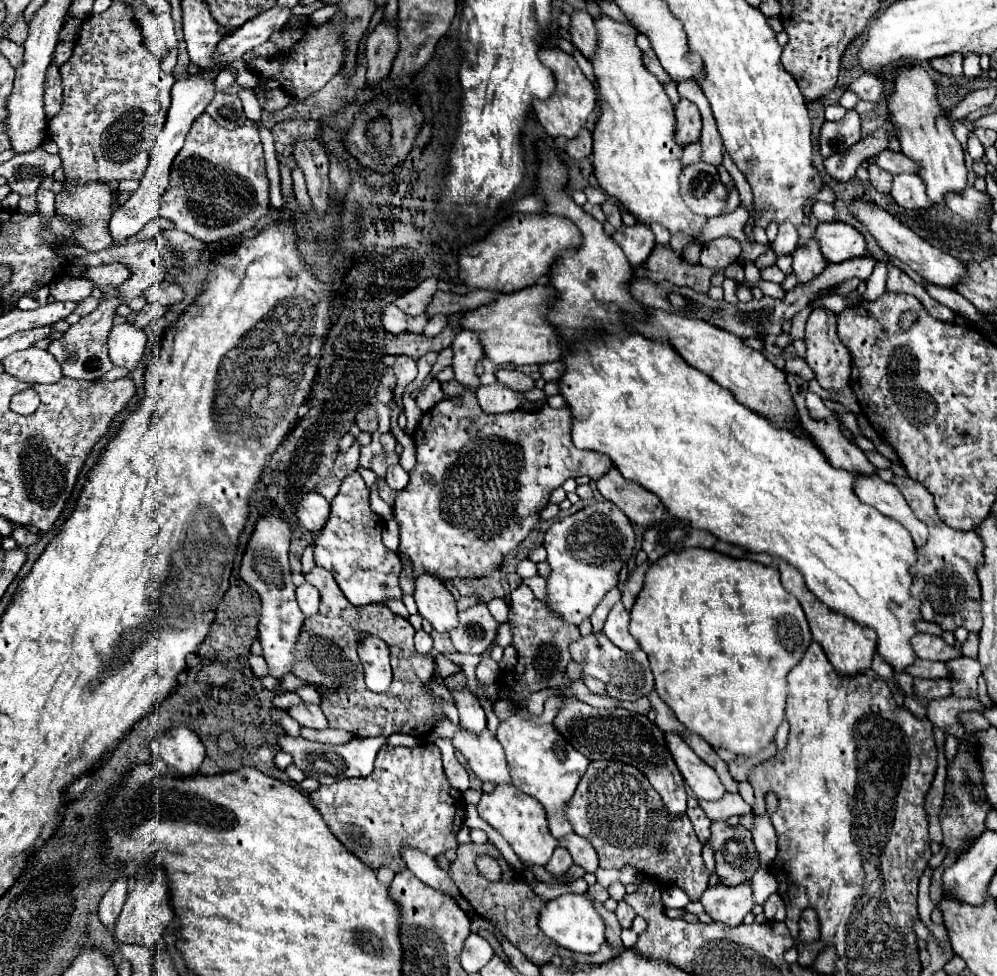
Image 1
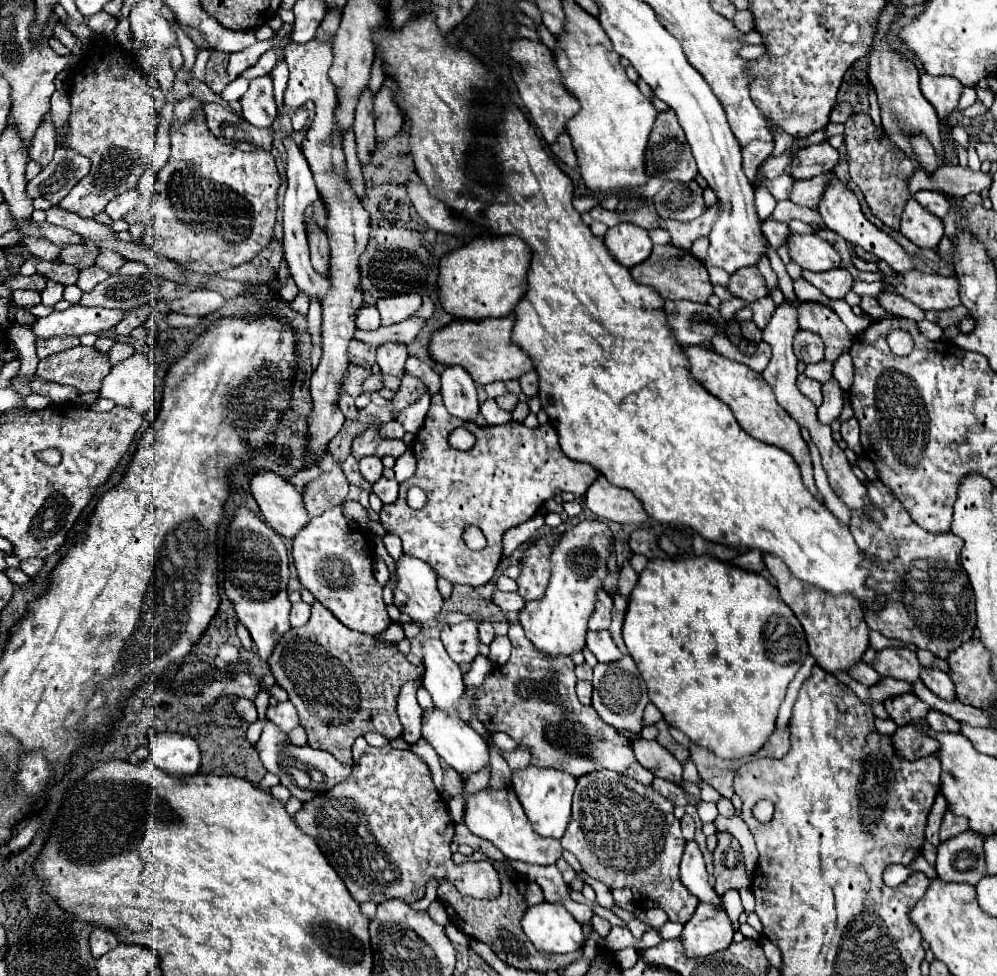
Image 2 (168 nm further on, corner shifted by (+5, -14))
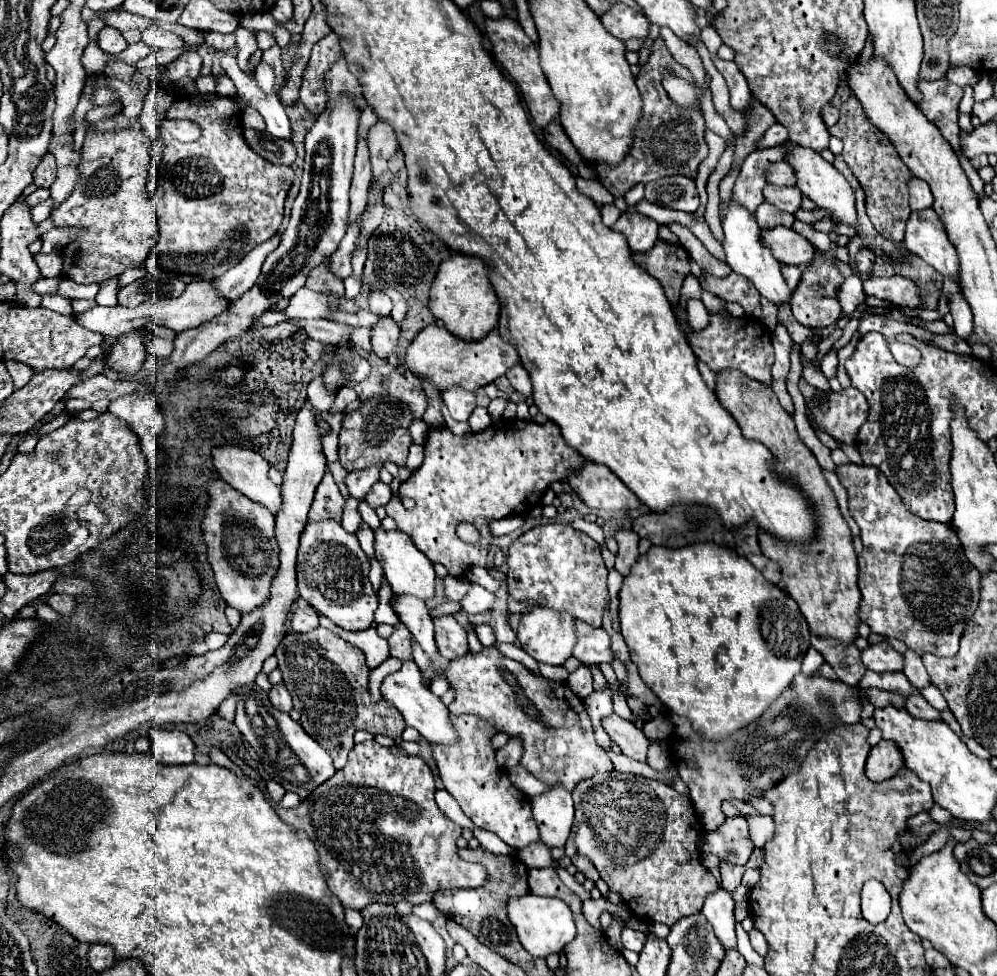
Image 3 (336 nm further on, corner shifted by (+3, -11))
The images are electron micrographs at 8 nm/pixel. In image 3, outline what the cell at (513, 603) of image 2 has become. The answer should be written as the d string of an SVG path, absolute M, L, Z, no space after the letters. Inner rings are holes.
M473 583L471 589L467 591L467 595L461 599L461 609L467 615L477 615L477 613L489 611L493 603L495 603L495 595L489 593L487 589L483 589L481 585Z

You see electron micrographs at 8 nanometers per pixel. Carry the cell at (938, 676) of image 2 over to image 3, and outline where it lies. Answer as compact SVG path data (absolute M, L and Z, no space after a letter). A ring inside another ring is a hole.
M905 651L903 653L905 659L905 667L903 667L903 675L909 679L909 683L913 683L913 687L927 687L929 683L929 675L925 673L923 661L915 651Z

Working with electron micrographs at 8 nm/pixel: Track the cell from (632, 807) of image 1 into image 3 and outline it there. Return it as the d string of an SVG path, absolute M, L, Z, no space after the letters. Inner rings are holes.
M609 771L577 783L573 789L573 801L577 853L593 861L601 879L611 891L617 891L623 897L623 903L635 913L635 917L649 923L673 925L681 917L701 913L705 895L719 889L715 877L699 863L697 839L701 835L701 821L695 815L689 795L679 795L675 789L655 779Z

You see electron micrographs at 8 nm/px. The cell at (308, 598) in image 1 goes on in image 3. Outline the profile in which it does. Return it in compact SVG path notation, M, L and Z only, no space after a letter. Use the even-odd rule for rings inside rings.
M305 607L305 609L297 609L291 617L291 627L295 633L309 633L313 629L319 627L319 615L313 607Z

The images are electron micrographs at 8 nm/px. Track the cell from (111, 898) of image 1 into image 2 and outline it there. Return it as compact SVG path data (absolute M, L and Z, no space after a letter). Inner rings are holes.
M95 926L95 930L91 932L91 954L93 958L99 958L103 954L107 954L109 950L113 950L117 946L117 934L111 928L105 926Z

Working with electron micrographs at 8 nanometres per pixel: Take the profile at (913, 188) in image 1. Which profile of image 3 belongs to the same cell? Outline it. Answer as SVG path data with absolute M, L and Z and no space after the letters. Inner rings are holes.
M933 209L913 211L907 221L905 241L907 249L921 257L943 277L951 277L957 285L959 281L959 259L957 251L947 239L945 227Z

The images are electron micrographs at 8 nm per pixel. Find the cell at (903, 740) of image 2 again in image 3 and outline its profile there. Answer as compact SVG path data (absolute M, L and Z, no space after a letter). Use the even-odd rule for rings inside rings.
M881 741L869 751L865 773L869 775L869 779L881 783L885 779L891 779L901 767L903 767L903 757L897 745L889 741Z

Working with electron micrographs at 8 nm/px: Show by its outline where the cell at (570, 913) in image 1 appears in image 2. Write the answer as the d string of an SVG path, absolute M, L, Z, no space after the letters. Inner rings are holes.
M543 902L527 908L521 926L533 946L549 954L569 954L585 942L581 924L559 904Z

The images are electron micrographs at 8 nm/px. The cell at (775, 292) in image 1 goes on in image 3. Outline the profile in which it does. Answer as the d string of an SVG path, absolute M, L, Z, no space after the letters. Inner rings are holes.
M775 123L775 125L763 135L763 139L761 139L761 143L759 143L759 149L781 145L781 143L787 141L787 139L789 139L789 129L783 127L783 125L779 125L779 123Z

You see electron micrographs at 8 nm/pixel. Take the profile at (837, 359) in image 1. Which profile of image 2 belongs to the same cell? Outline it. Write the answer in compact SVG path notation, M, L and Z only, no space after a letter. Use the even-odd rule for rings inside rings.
M803 302L803 306L799 306L799 326L801 330L809 330L821 336L825 344L827 362L835 362L837 356L851 346L851 336L847 334L845 324L827 306L815 302Z

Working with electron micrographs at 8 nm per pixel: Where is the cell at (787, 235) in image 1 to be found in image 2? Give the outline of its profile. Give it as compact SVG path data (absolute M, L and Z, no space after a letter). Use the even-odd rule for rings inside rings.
M767 218L761 226L761 232L763 236L769 240L769 244L773 248L781 248L785 242L787 242L787 236L789 236L789 228L785 222L775 222L773 218Z

